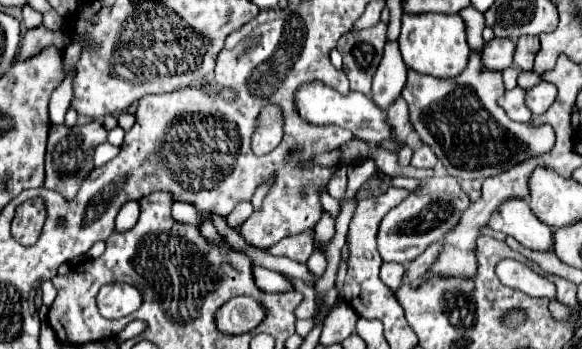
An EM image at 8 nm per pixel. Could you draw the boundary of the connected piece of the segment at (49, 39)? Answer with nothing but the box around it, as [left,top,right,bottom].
[19,26,65,58]

